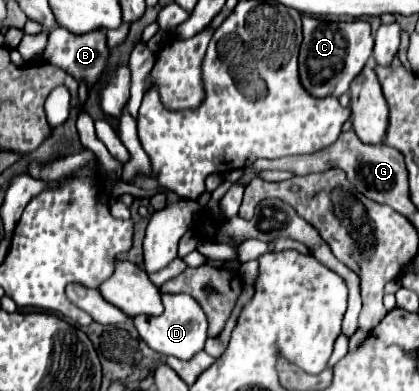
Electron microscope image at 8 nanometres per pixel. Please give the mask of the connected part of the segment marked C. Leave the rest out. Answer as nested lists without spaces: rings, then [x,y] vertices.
[[[302,17],[302,45],[300,45],[300,79],[302,85],[314,97],[340,97],[348,91],[352,79],[366,65],[374,37],[370,33],[370,25],[362,19],[358,21],[320,21],[320,17]]]

